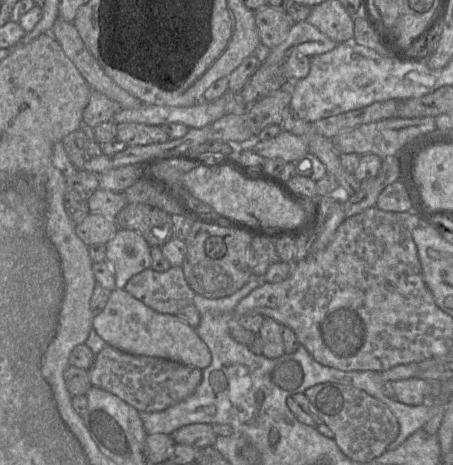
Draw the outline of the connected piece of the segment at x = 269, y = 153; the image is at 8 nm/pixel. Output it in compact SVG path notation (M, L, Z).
M285 130L268 140L255 138L247 146L265 159L281 158L285 162L300 160L309 152L309 147L305 140Z

